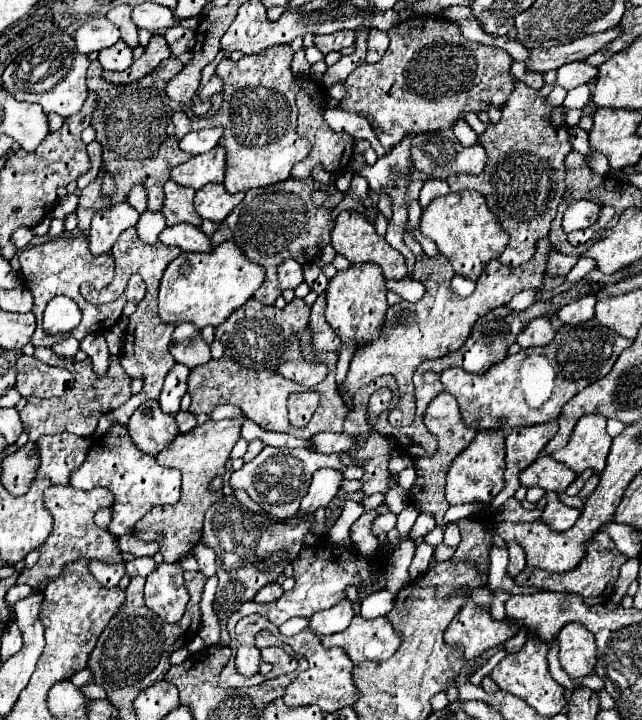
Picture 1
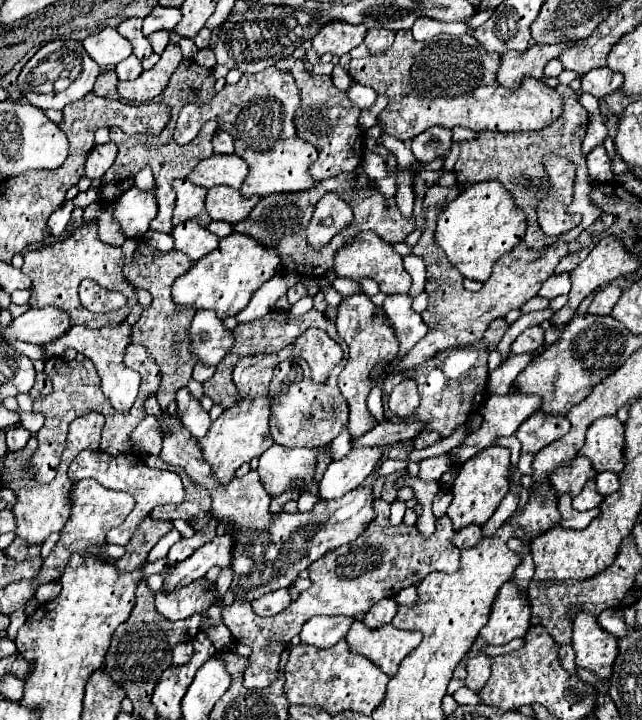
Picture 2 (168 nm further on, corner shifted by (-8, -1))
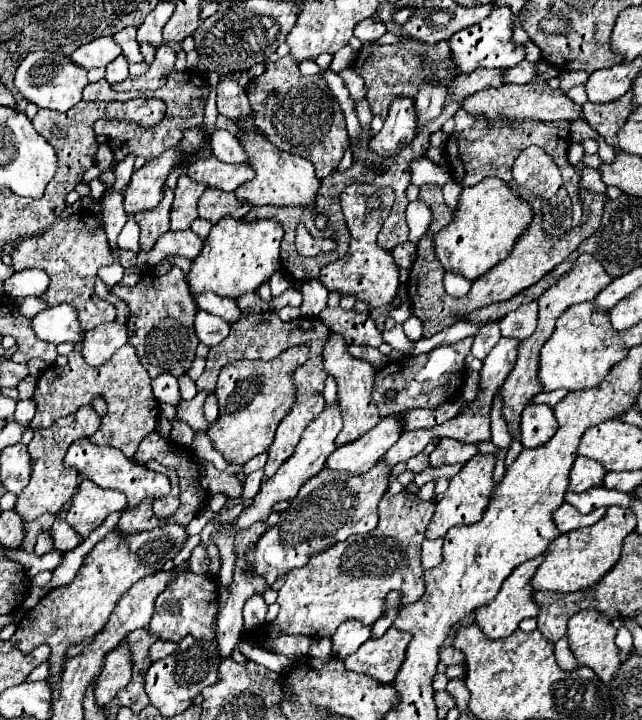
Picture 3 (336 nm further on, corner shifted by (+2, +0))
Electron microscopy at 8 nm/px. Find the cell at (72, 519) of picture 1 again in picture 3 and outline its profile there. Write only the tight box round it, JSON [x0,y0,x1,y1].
[65,479,125,539]

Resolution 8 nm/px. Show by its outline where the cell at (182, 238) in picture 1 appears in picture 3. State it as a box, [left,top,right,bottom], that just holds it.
[137,229,203,265]

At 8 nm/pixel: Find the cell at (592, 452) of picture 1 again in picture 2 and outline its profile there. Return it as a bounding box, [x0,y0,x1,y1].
[581,416,625,472]

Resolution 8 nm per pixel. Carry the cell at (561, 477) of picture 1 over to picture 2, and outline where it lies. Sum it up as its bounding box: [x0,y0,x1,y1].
[551,456,595,496]

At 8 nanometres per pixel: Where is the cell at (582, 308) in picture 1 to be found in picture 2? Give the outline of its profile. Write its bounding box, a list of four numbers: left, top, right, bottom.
[589,284,625,314]

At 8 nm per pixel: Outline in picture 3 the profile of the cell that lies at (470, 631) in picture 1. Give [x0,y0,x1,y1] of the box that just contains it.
[475,555,541,639]

